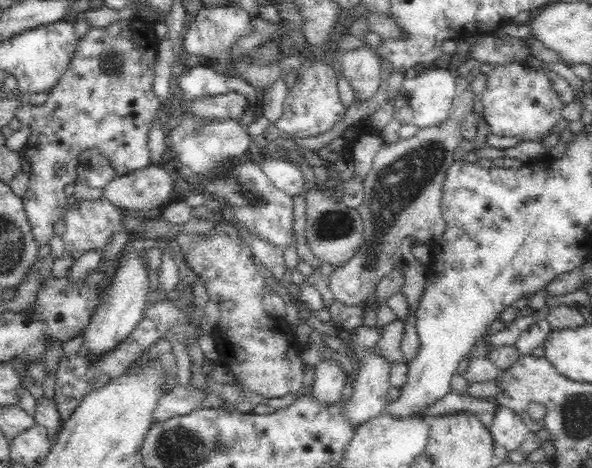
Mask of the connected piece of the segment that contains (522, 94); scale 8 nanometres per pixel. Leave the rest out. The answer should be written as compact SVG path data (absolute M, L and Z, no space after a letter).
M511 62L505 65L494 65L487 76L486 90L482 94L483 116L491 126L491 132L506 137L516 137L521 141L543 141L552 128L562 120L562 110L566 106L556 93L549 76L544 71L528 67L525 63Z

